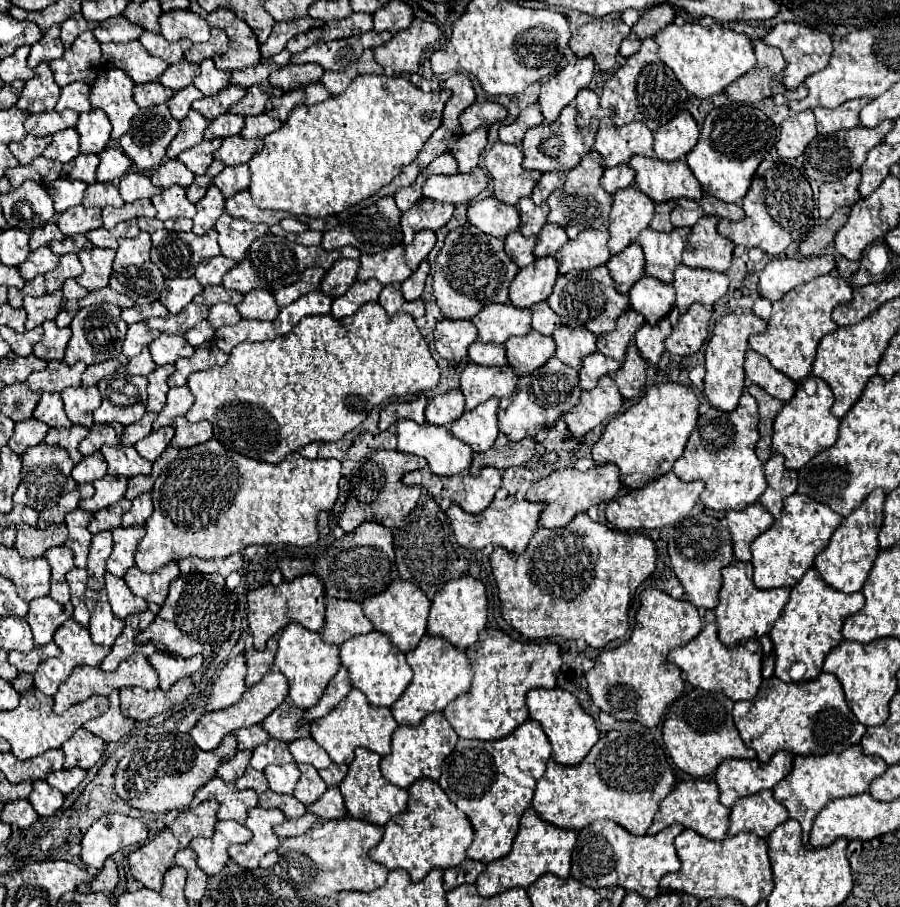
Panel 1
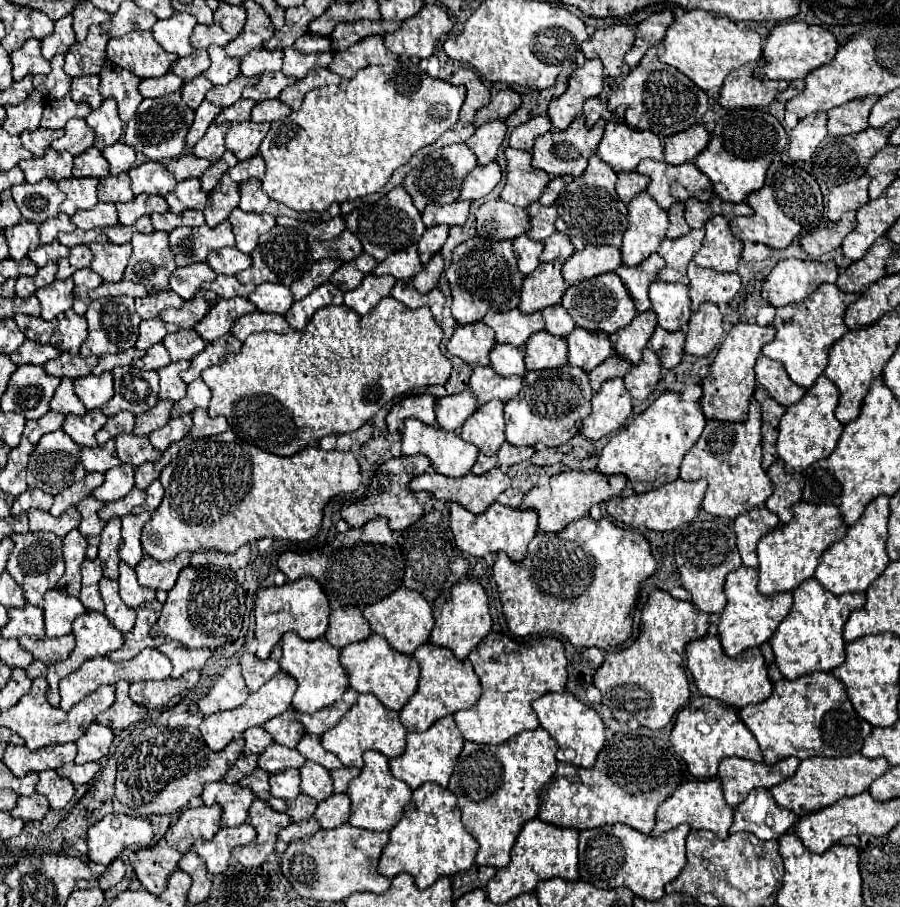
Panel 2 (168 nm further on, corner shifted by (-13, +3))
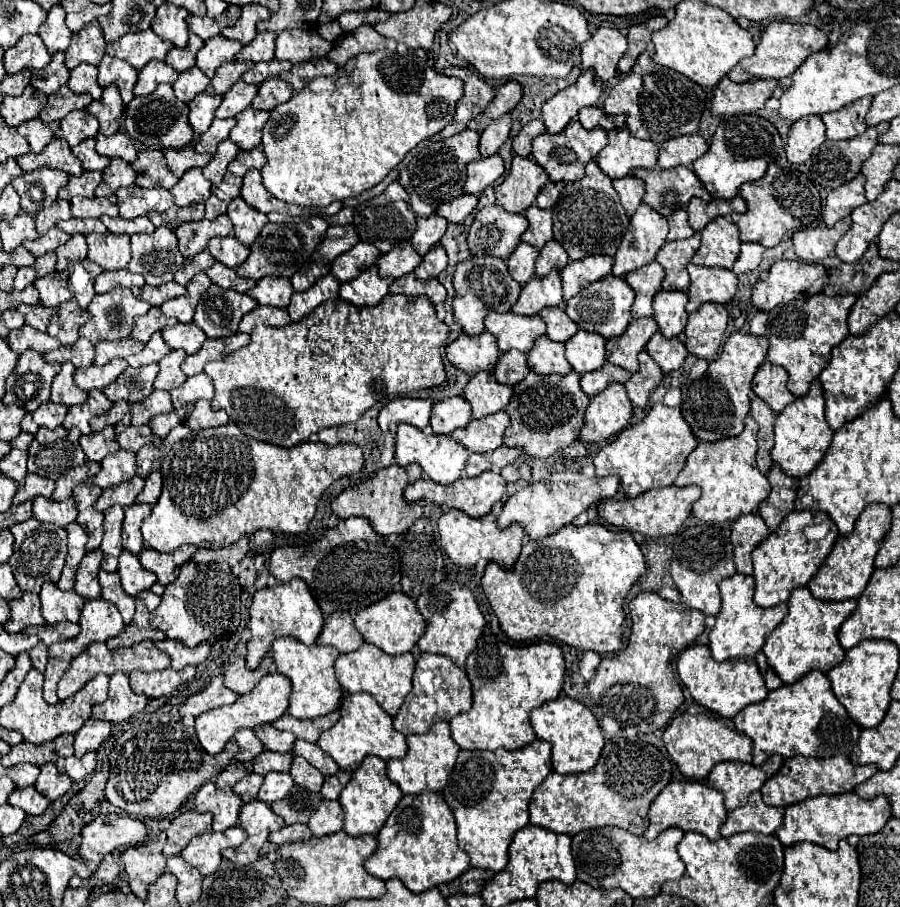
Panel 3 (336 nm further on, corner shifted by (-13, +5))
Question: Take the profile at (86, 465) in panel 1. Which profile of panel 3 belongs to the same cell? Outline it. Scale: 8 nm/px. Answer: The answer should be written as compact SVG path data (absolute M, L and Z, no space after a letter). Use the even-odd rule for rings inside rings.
M107 426L101 432L93 432L89 436L81 436L79 444L89 462L101 462L107 454L115 454L115 450L119 450L119 444L115 442L113 426Z

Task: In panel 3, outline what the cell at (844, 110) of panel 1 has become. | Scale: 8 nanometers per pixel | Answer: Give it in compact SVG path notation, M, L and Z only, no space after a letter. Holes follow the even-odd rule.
M859 98L859 102L851 102L851 106L843 106L843 110L835 110L831 114L823 114L823 122L827 126L829 140L849 140L867 128L865 114L871 106L871 98Z

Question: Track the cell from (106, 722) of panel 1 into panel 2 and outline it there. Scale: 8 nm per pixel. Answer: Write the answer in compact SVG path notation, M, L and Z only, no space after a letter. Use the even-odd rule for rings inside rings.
M119 680L119 682L115 684L115 688L117 688L117 692L115 692L115 702L113 702L113 706L111 706L109 710L101 712L95 720L97 720L99 724L109 726L109 728L115 730L115 732L121 732L121 730L125 730L127 726L139 722L139 720L147 714L147 708L135 704L135 702L129 698L129 694L127 694L129 682Z

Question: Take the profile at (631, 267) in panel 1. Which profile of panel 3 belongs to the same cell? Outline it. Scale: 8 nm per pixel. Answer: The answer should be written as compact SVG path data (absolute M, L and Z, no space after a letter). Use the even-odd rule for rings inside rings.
M651 262L639 270L633 270L625 276L627 284L635 290L635 302L631 308L633 318L645 318L653 314L653 296L661 290L663 266L659 262Z

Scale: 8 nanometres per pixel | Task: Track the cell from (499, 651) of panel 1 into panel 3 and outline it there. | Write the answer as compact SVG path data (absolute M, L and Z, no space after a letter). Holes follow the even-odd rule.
M489 634L479 638L477 648L467 658L465 670L473 684L473 706L451 720L453 740L465 750L517 750L537 738L529 712L561 694L565 660L561 648L553 642L513 646Z

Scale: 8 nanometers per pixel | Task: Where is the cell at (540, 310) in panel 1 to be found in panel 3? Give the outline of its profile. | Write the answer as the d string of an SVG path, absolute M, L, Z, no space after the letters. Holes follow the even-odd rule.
M565 306L543 308L541 318L547 324L547 336L555 342L567 342L579 330L579 326L567 316Z

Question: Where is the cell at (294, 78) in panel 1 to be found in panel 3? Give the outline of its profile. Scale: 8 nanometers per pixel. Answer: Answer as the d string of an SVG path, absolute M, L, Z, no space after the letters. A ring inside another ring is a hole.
M313 30L283 32L283 34L277 36L275 58L277 60L287 60L291 64L303 64L303 62L327 56L331 46L333 46L331 42L323 40Z

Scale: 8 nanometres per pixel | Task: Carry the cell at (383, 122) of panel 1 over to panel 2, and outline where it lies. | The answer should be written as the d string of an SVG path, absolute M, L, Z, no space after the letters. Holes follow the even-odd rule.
M391 62L385 66L361 68L351 80L341 80L331 88L315 88L307 92L299 110L293 110L283 120L275 120L259 154L267 162L265 176L261 178L263 190L269 198L289 206L297 212L323 212L333 202L341 204L379 192L393 170L409 162L409 158L423 146L433 144L447 128L455 126L457 114L465 100L465 88L431 78L417 66Z

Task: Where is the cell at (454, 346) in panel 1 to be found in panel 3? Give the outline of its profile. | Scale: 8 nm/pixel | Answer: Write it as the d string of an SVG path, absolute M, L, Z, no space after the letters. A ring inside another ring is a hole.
M481 332L479 336L467 336L461 334L457 340L453 340L447 348L445 348L445 356L447 360L463 370L463 372L479 372L479 370L487 370L493 372L495 362L499 358L499 348L495 342L495 336L489 332Z

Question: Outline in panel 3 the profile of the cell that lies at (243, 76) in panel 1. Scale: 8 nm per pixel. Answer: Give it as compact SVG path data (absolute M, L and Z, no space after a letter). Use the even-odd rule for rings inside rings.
M259 32L253 42L243 46L243 50L237 54L239 62L269 62L275 58L275 38L277 34L271 32Z

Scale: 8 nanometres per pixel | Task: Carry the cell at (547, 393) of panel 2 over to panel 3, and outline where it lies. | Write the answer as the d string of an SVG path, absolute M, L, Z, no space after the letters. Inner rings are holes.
M575 370L565 376L541 376L529 372L527 378L517 382L513 386L511 402L505 408L511 418L511 426L503 434L503 444L519 446L533 458L547 458L577 440L583 428L585 408L589 406L589 396L581 390L579 378L581 376Z

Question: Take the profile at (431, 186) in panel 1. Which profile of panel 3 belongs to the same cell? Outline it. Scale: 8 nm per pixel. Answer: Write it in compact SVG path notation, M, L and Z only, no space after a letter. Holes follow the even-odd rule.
M493 154L489 158L479 158L467 164L467 182L465 192L479 196L487 186L497 182L505 172L503 160L499 154Z

